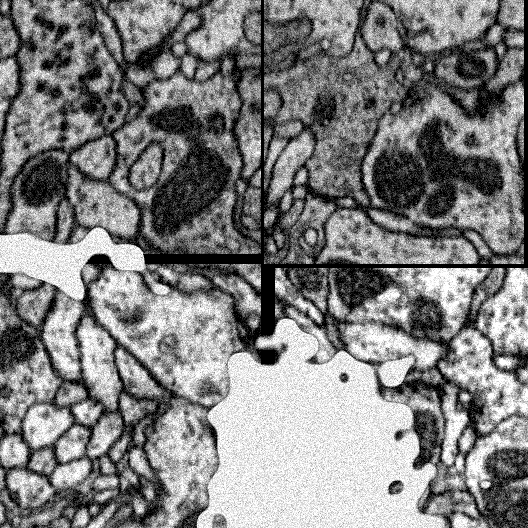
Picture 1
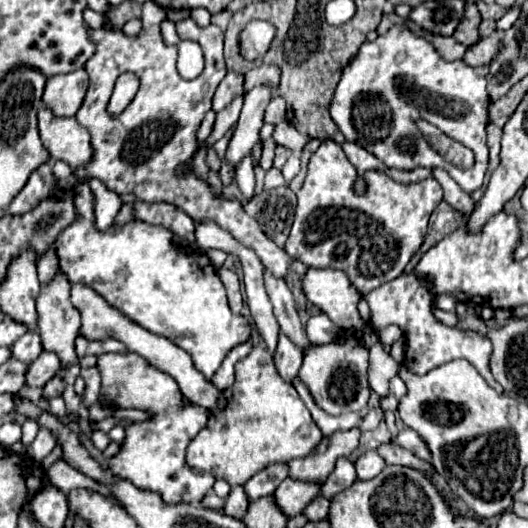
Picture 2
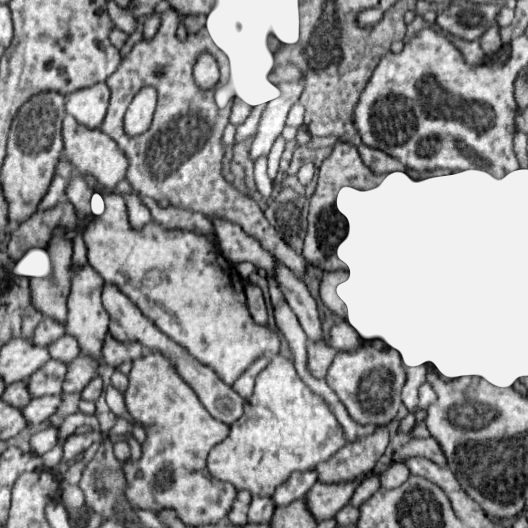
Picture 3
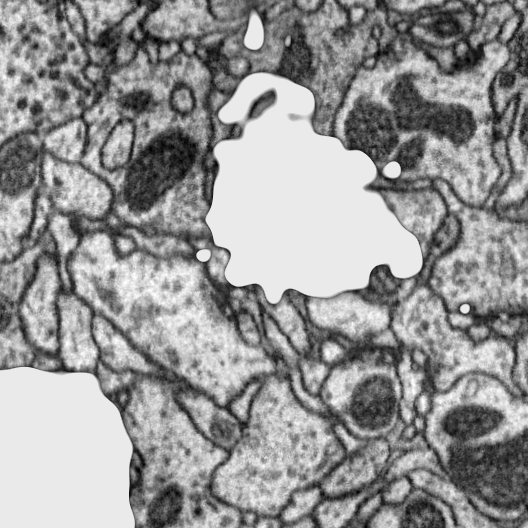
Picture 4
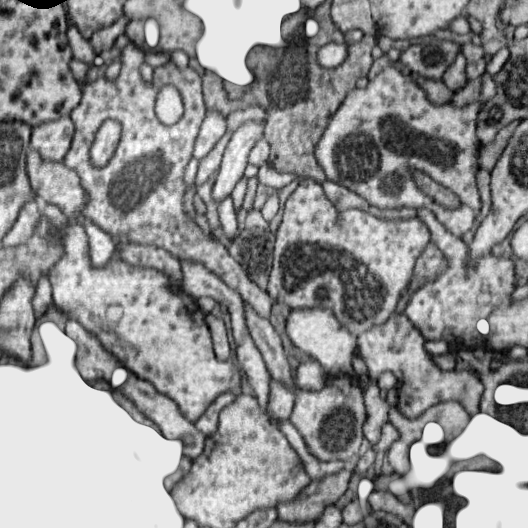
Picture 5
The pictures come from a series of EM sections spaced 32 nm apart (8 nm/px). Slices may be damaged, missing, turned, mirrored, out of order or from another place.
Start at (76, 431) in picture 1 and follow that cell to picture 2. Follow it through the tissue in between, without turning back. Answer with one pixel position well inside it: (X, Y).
(8, 379)

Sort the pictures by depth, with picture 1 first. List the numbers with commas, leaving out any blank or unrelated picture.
1, 4, 3, 5, 2

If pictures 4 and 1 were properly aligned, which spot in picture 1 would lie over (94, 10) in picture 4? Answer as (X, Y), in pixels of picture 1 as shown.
(130, 25)

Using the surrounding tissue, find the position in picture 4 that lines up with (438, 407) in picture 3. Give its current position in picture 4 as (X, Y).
(435, 418)

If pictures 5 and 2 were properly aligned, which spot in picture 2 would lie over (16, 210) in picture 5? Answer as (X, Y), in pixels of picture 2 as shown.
(26, 172)

